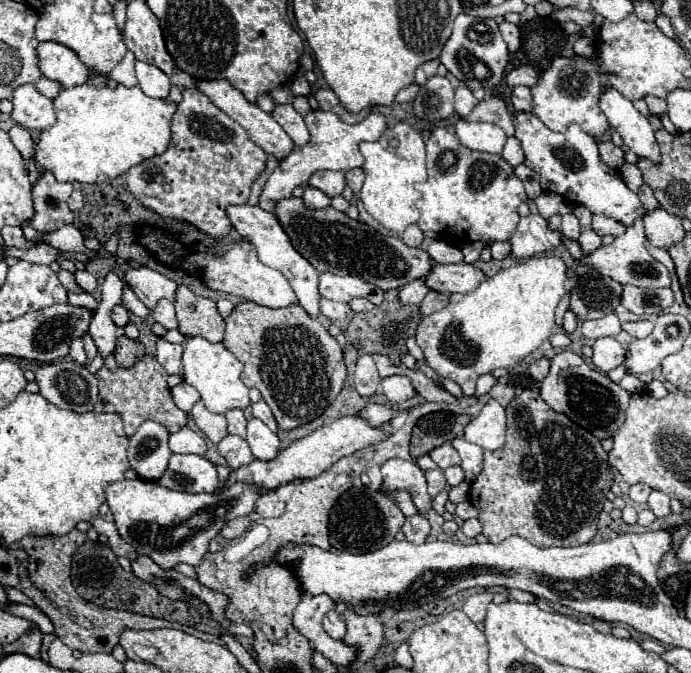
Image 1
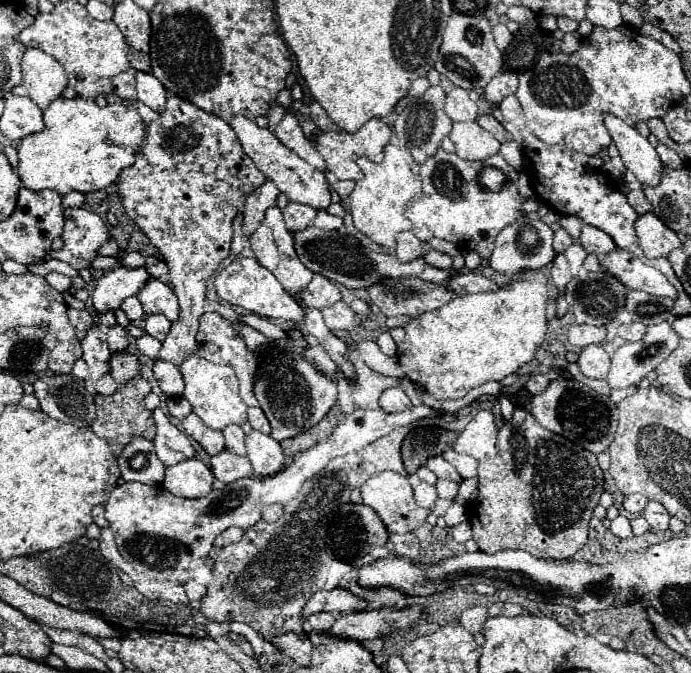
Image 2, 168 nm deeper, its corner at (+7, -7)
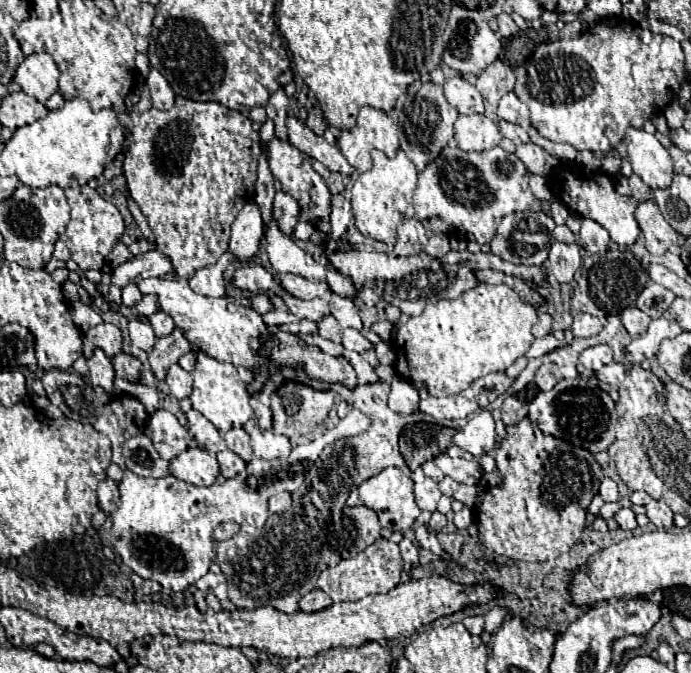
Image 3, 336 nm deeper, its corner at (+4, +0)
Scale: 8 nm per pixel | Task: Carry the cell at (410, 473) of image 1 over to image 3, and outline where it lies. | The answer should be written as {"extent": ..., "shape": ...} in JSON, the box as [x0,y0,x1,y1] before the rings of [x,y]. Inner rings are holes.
{"extent":[359,466,421,532],"shape":[[[391,466],[381,470],[379,474],[375,474],[373,478],[367,478],[365,482],[359,484],[359,500],[377,512],[379,522],[385,530],[389,532],[405,532],[411,530],[415,520],[419,518],[421,510],[415,504],[415,494],[413,494],[413,480],[409,476],[405,476],[399,468]]]}

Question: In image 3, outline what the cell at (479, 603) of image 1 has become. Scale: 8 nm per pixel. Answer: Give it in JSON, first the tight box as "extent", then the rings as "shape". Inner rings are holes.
{"extent":[463,614,485,638],"shape":[[[479,614],[479,616],[467,616],[463,620],[463,626],[473,634],[473,636],[479,636],[481,638],[481,632],[484,631],[485,616]]]}

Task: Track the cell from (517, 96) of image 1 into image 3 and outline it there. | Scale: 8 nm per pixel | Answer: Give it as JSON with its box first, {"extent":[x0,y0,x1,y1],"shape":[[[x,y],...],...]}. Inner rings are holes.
{"extent":[497,92,531,128],"shape":[[[515,92],[511,94],[505,94],[499,102],[499,108],[497,108],[497,116],[507,120],[507,122],[513,122],[513,124],[519,124],[523,128],[529,128],[531,126],[531,120],[529,120],[529,108],[515,96]]]}

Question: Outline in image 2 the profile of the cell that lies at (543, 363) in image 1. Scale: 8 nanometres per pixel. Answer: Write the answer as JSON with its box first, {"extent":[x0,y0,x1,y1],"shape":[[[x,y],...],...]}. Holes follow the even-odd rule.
{"extent":[526,373,550,395],"shape":[[[538,373],[538,375],[528,375],[528,379],[526,379],[526,389],[528,389],[532,395],[536,395],[536,393],[542,393],[542,391],[548,387],[548,383],[550,383],[548,375],[542,375],[542,373]]]}

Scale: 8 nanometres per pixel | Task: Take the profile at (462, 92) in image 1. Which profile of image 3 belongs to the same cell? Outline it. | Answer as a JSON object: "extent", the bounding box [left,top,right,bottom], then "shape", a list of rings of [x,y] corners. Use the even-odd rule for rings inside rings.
{"extent":[443,76,483,114],"shape":[[[453,76],[443,84],[447,102],[457,108],[459,114],[481,114],[483,112],[483,98],[475,86],[471,86],[463,76]]]}

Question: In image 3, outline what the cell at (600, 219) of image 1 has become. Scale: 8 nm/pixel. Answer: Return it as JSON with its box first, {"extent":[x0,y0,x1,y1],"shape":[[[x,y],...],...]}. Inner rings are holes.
{"extent":[579,218,609,254],"shape":[[[587,218],[581,220],[579,238],[581,238],[581,246],[591,254],[603,254],[609,246],[609,232],[595,220],[587,220]]]}

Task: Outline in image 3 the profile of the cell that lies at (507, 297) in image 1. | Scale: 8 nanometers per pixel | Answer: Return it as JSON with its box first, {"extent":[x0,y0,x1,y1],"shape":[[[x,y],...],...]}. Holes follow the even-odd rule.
{"extent":[395,284,537,396],"shape":[[[477,284],[455,300],[439,300],[427,304],[421,316],[411,316],[397,332],[395,370],[409,382],[421,380],[431,396],[459,394],[473,380],[491,372],[507,370],[517,358],[525,356],[535,336],[531,328],[537,324],[537,308],[519,298],[505,286]]]}

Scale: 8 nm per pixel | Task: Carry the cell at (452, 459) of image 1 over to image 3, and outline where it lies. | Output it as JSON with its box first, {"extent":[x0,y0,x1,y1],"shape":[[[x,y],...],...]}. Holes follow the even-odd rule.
{"extent":[433,454,481,484],"shape":[[[439,454],[433,458],[433,462],[443,470],[443,474],[451,476],[457,482],[477,484],[481,480],[481,470],[477,460],[463,460],[463,458],[451,458],[447,454]]]}

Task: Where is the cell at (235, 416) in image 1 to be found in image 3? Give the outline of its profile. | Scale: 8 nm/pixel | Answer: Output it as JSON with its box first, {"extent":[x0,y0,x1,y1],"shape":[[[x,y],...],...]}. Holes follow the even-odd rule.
{"extent":[225,428,253,462],"shape":[[[231,428],[225,436],[227,448],[233,450],[235,454],[239,454],[245,462],[253,460],[253,452],[251,452],[251,444],[249,444],[249,434],[243,428]]]}

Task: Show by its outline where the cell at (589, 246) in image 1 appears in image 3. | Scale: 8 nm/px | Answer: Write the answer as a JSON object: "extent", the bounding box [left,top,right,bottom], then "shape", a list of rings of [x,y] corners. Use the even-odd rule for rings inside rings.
{"extent":[549,242,581,284],"shape":[[[555,242],[549,250],[549,268],[553,276],[561,282],[567,284],[573,280],[573,274],[581,266],[581,246],[579,244],[563,244]]]}

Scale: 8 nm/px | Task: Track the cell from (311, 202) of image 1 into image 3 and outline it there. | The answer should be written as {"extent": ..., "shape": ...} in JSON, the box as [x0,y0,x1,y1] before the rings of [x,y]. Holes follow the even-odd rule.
{"extent":[275,192,301,234],"shape":[[[285,192],[275,194],[275,218],[279,218],[279,226],[285,234],[293,234],[295,226],[299,224],[301,206],[295,198]]]}

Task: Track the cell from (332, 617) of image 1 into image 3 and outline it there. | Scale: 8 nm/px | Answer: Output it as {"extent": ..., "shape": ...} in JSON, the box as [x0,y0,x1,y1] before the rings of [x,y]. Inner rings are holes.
{"extent":[299,590,333,614],"shape":[[[313,590],[313,592],[309,592],[307,596],[303,596],[303,598],[299,600],[299,608],[301,608],[303,612],[307,612],[307,614],[325,610],[325,608],[329,608],[331,604],[333,604],[333,600],[331,600],[325,592],[321,592],[321,590]]]}

